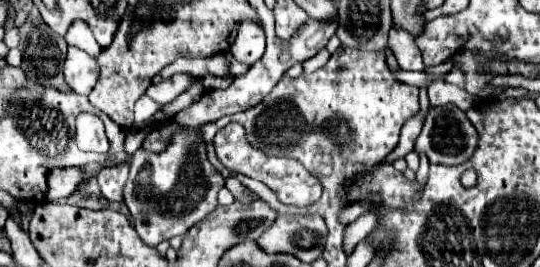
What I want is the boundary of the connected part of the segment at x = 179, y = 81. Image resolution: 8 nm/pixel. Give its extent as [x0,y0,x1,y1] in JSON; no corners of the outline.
[145,74,189,106]

